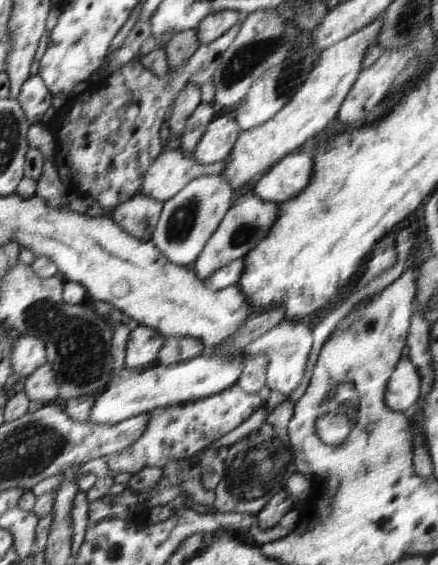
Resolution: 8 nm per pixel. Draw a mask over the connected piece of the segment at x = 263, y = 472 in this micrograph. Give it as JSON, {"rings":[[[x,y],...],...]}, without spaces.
{"rings":[[[264,422],[260,428],[227,447],[229,453],[225,458],[225,475],[214,490],[215,511],[257,515],[286,485],[285,473],[294,459],[293,449],[289,444],[287,429],[283,423],[271,425]]]}

